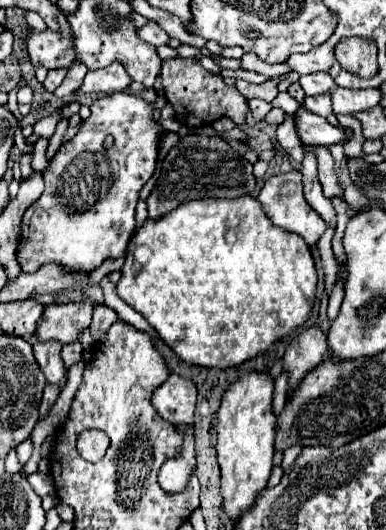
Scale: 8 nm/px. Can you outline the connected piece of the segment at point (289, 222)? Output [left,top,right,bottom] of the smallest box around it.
[258,170,326,246]

